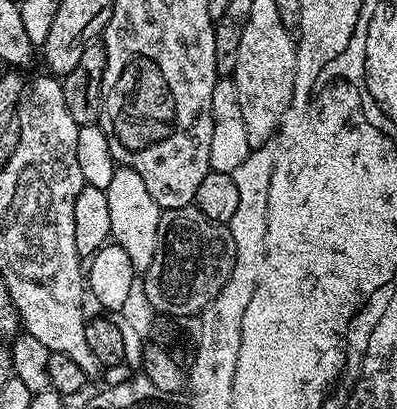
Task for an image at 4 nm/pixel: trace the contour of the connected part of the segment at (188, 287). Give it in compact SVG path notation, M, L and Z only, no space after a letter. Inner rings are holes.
M194 204L163 211L158 224L158 248L150 268L142 274L155 313L172 320L199 315L230 280L235 259L234 240L225 223L202 216Z

